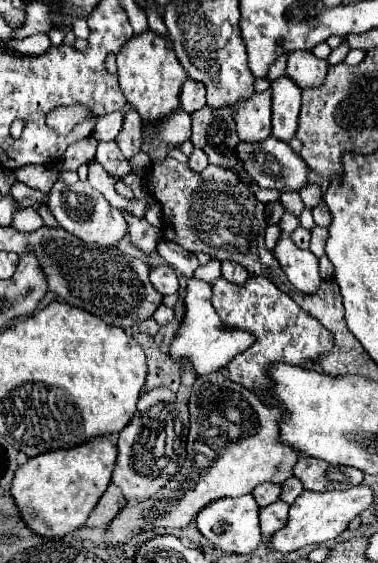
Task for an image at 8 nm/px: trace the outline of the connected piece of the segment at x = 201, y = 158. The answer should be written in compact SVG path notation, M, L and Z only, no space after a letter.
M195 149L195 151L189 155L189 167L191 167L193 171L203 171L207 165L209 165L207 155L205 155L201 149Z

